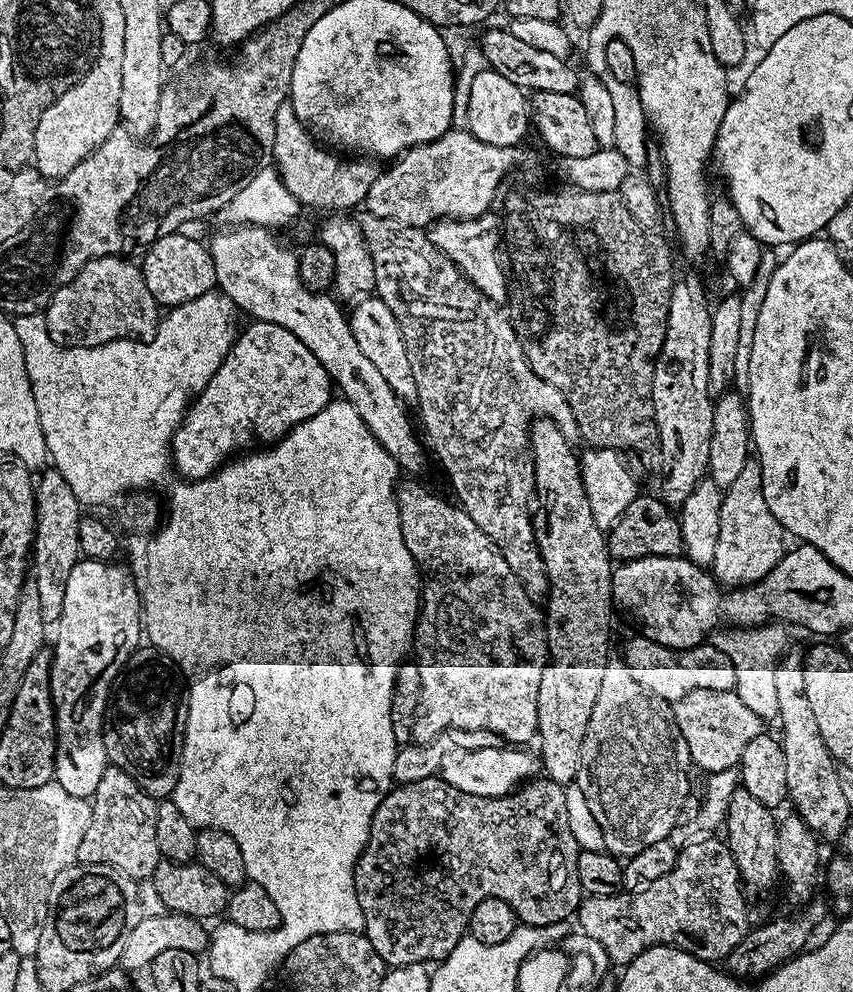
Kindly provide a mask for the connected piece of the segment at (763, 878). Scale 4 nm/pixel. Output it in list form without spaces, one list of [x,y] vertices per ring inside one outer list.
[[[738,786],[729,800],[729,812],[725,816],[723,831],[728,831],[726,843],[734,862],[738,866],[741,885],[749,897],[760,896],[767,888],[778,884],[776,866],[776,847],[778,846],[778,816],[773,809],[768,808],[754,794],[750,794]]]

